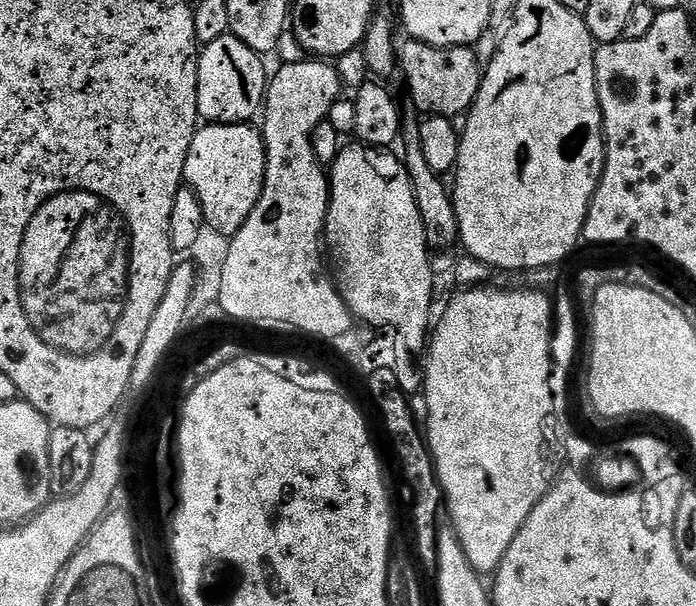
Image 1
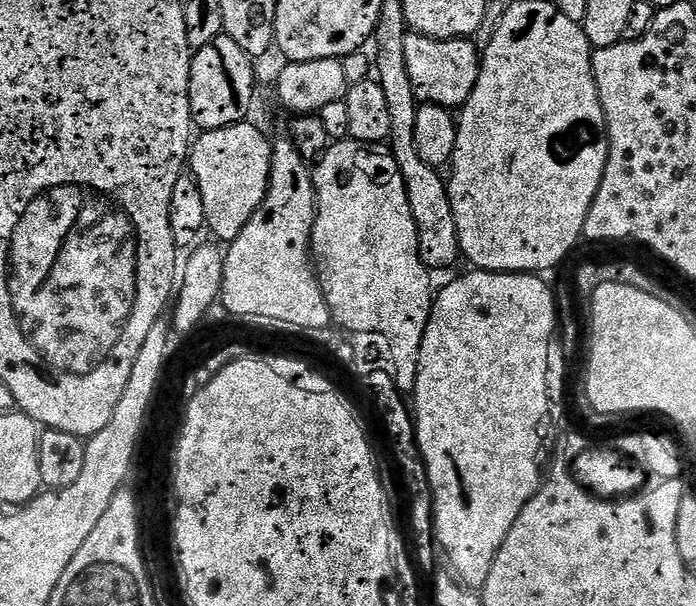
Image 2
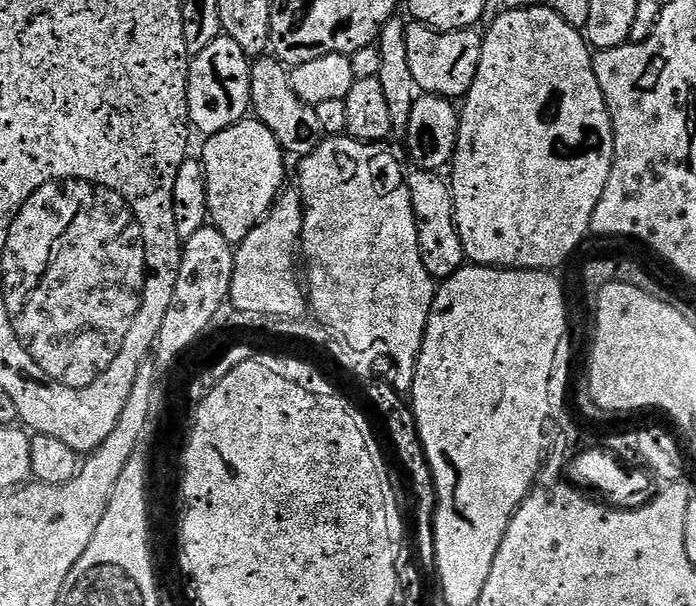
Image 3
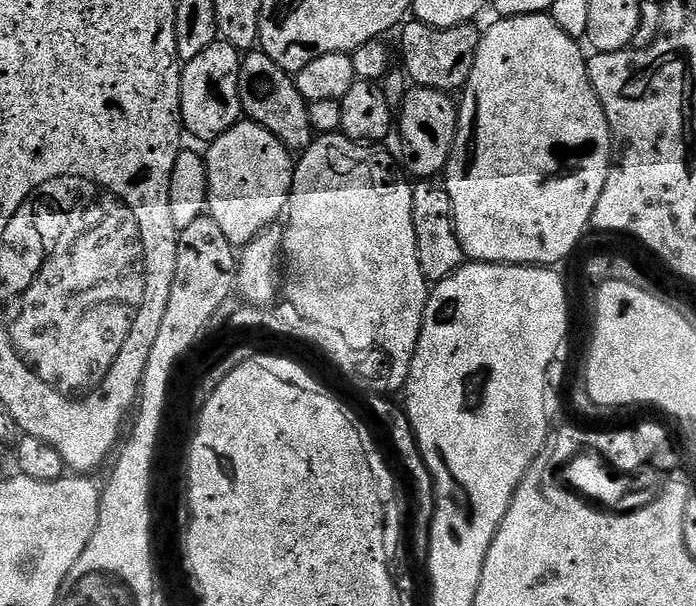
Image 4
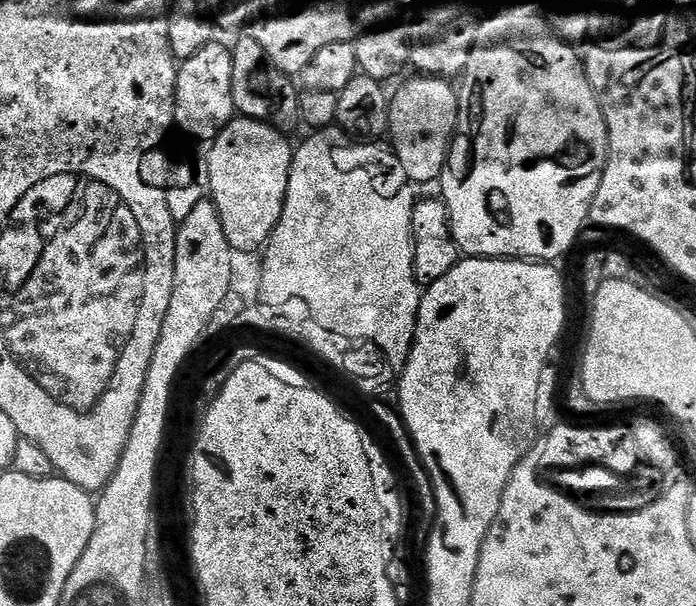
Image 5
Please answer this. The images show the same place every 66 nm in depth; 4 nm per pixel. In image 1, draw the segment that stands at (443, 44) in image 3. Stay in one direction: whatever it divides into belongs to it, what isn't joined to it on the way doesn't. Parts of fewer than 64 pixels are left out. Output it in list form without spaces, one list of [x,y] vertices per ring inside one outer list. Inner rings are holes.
[[[411,38],[405,41],[398,48],[398,68],[408,83],[410,103],[425,117],[463,117],[476,100],[482,79],[475,47],[435,48]]]

